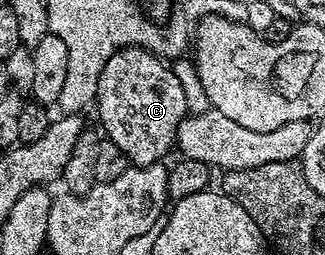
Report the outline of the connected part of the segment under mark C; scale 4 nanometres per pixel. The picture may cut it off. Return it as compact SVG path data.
M122 46L109 57L107 64L103 64L103 72L99 72L95 111L101 117L100 129L104 137L119 144L119 152L126 154L134 166L150 166L152 162L161 162L164 154L174 149L177 130L191 110L180 76L165 66L168 65L156 54L141 46Z

